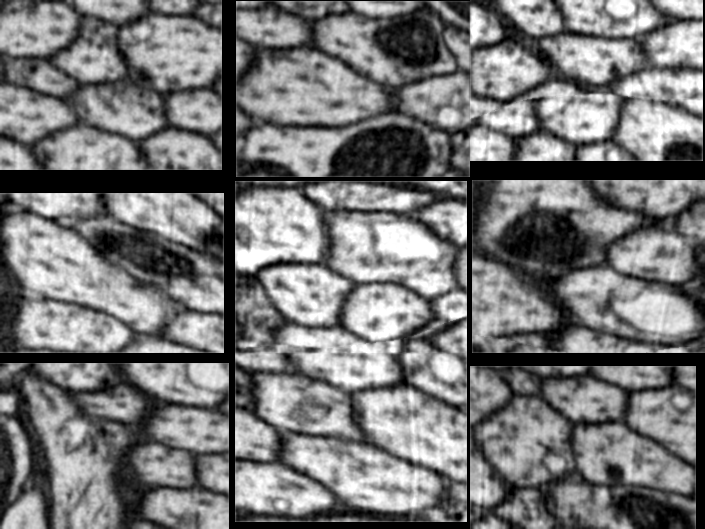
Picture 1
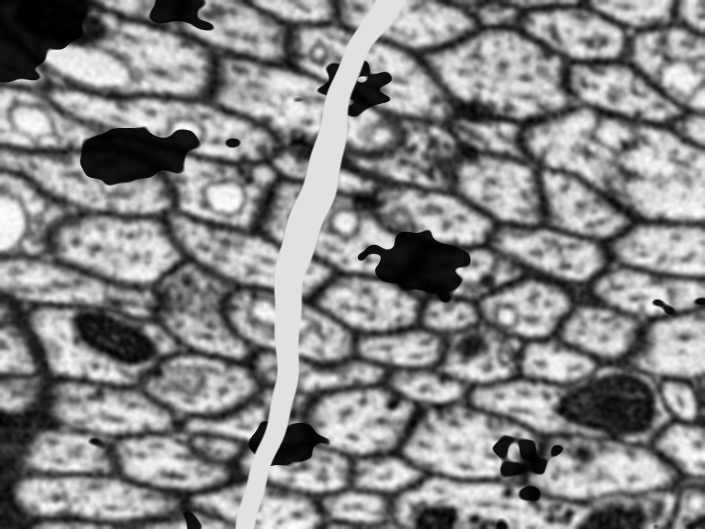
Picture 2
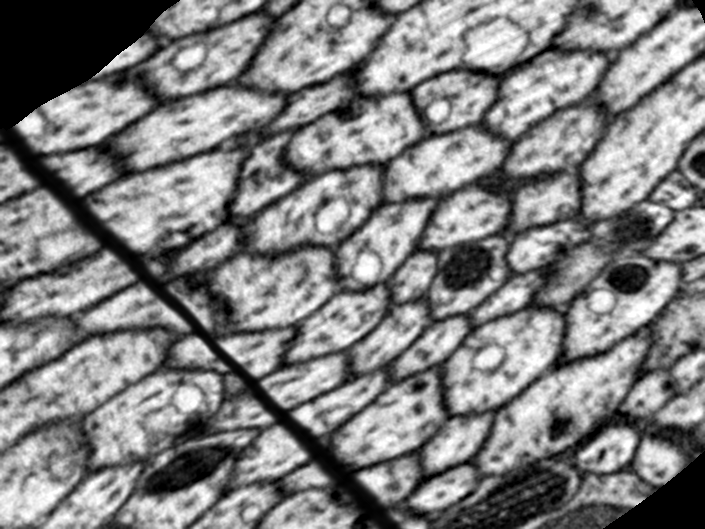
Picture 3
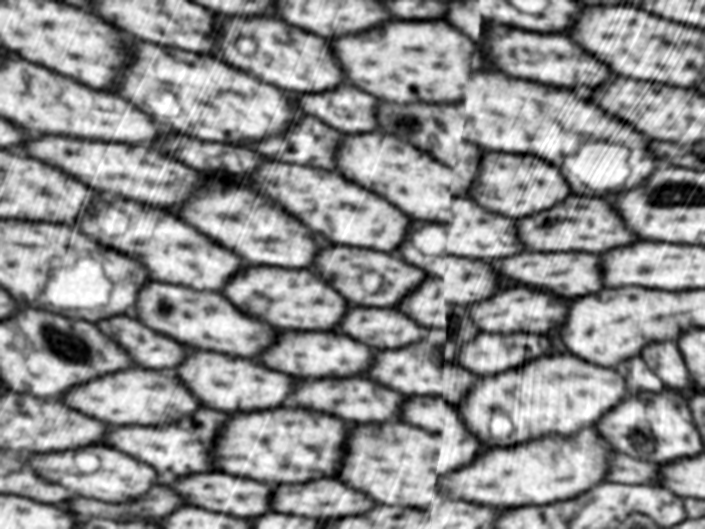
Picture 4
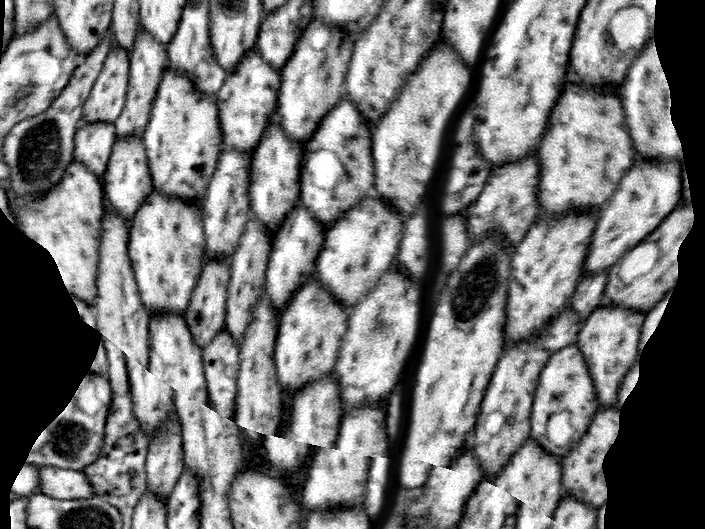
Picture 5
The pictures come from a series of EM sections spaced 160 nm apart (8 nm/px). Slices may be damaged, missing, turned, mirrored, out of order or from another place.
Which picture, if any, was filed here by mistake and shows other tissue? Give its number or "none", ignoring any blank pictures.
none

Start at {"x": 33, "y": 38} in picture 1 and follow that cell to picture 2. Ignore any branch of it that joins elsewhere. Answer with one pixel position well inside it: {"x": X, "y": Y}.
{"x": 202, "y": 387}

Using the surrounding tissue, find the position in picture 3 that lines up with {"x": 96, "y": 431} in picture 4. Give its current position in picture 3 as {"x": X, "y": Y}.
{"x": 235, "y": 519}

